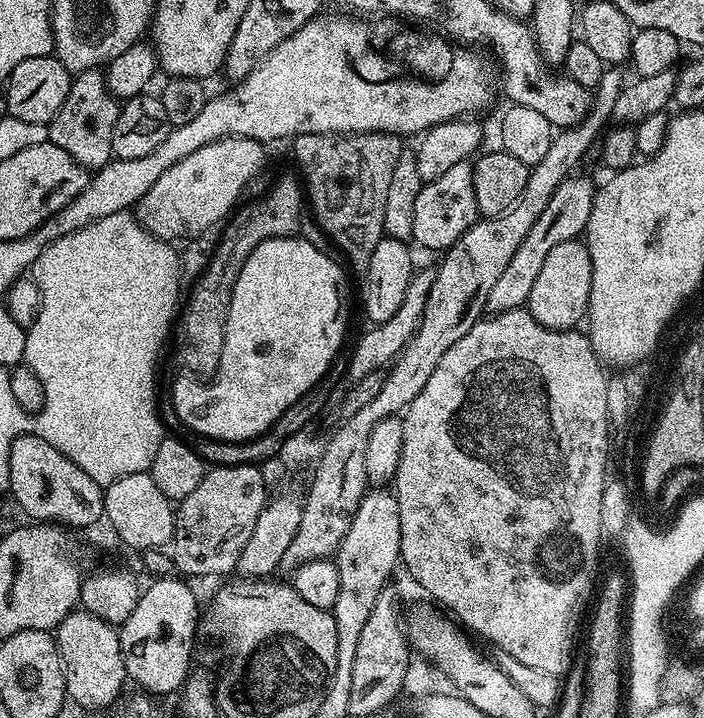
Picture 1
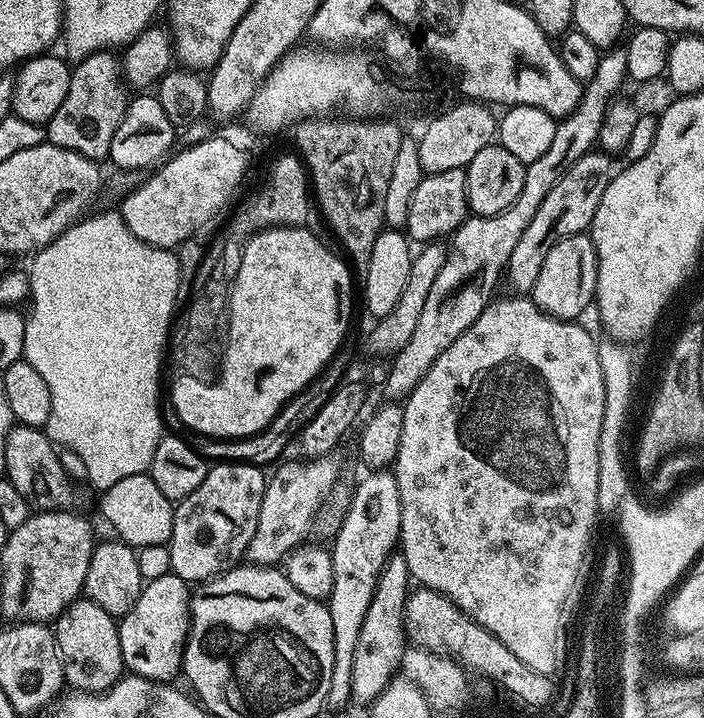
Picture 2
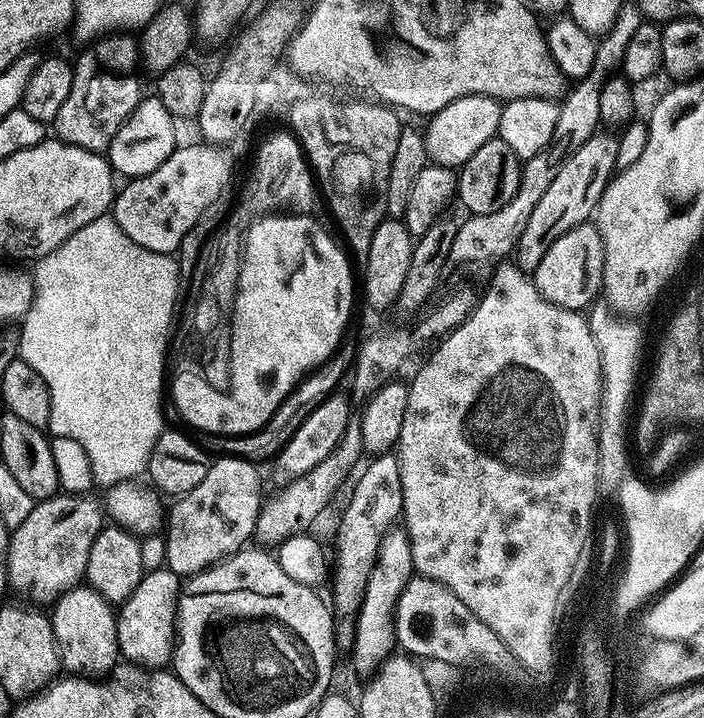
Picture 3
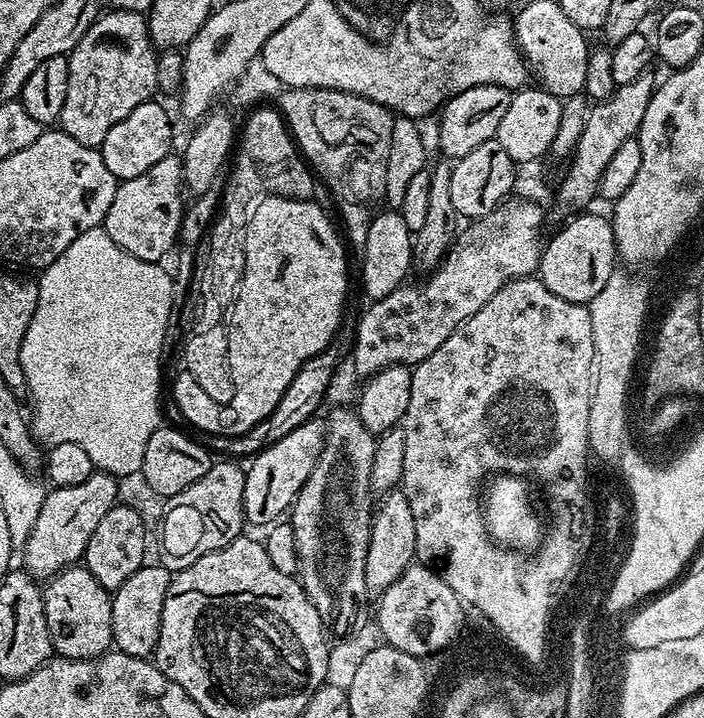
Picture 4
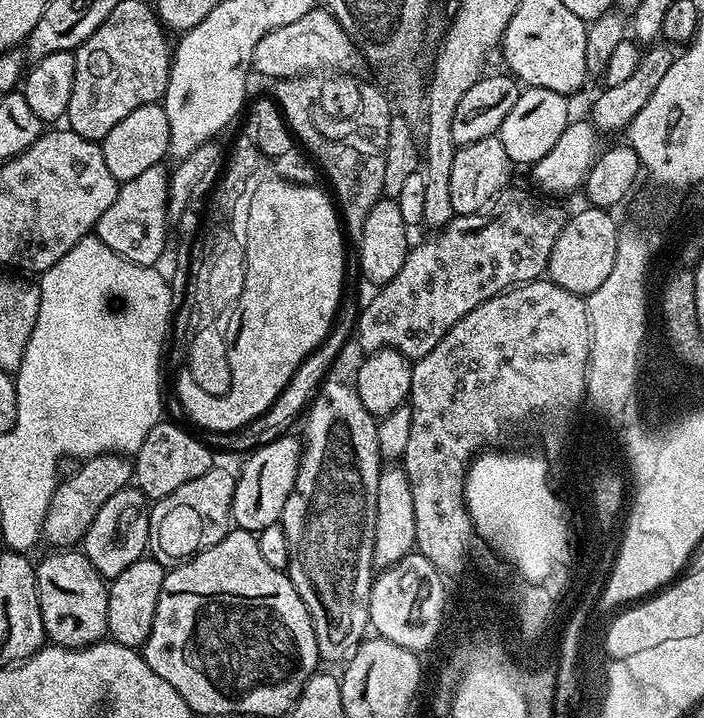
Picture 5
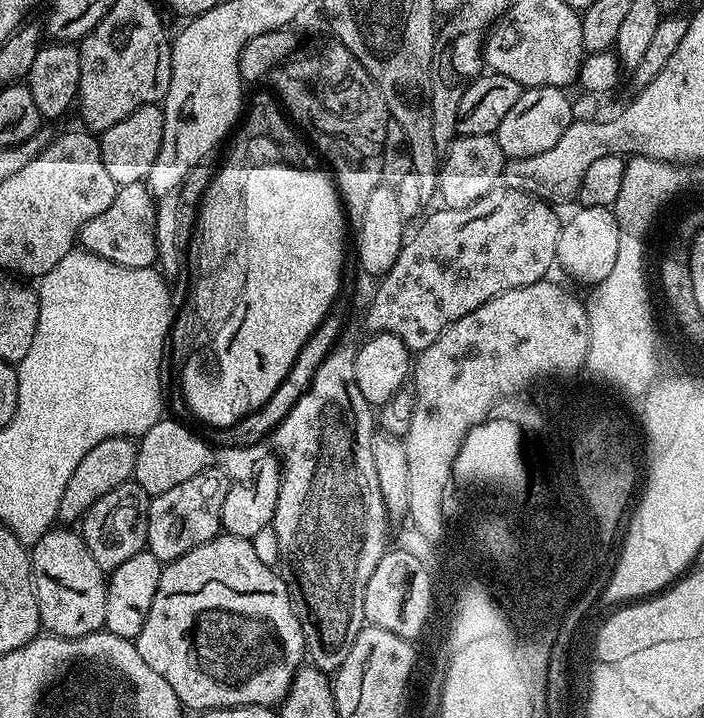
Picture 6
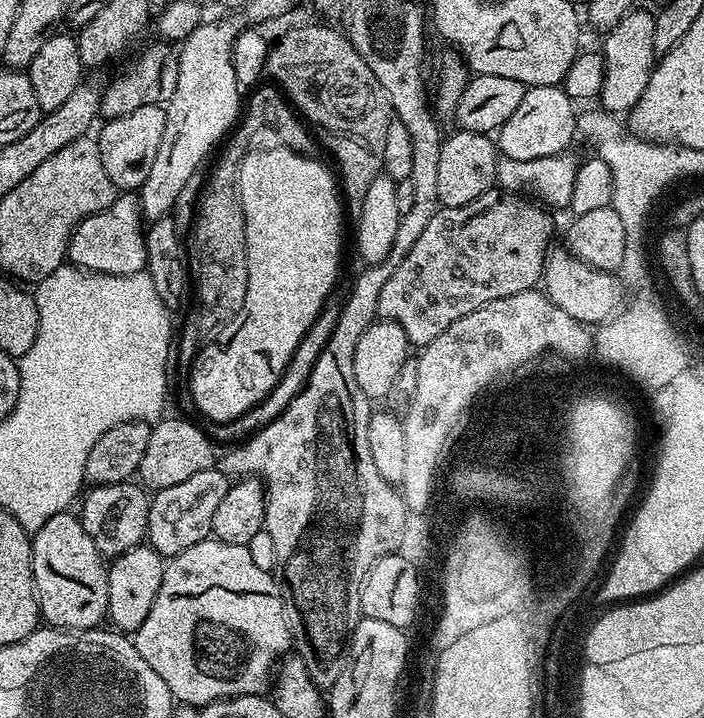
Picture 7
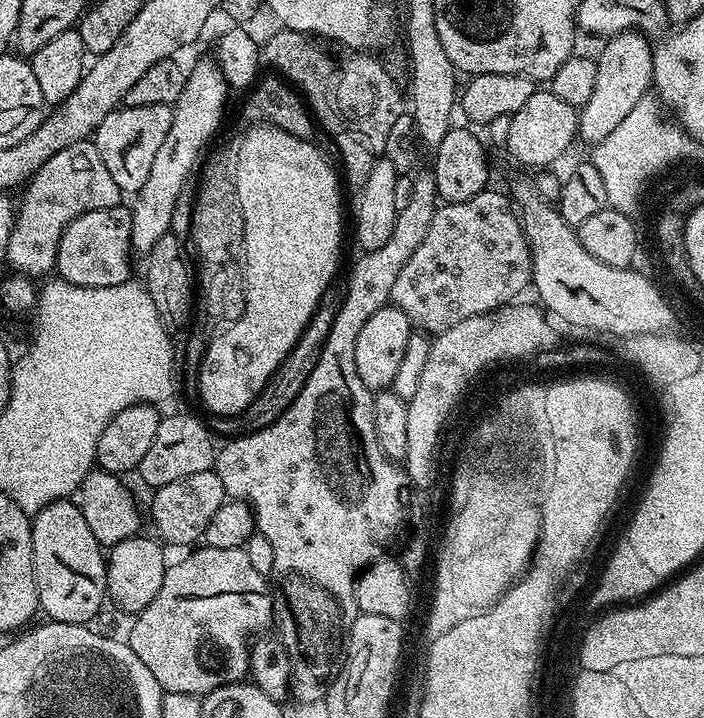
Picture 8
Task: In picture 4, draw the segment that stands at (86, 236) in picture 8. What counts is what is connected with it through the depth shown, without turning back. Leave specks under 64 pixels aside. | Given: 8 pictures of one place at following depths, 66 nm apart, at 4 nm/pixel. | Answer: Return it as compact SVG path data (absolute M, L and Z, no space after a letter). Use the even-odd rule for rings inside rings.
M170 154L162 158L162 162L154 162L146 174L138 174L138 178L119 181L116 185L114 202L110 202L110 210L106 210L106 218L102 225L104 231L122 246L134 258L142 258L146 262L160 262L177 247L180 239L180 224L186 209L186 189L184 184L181 157Z

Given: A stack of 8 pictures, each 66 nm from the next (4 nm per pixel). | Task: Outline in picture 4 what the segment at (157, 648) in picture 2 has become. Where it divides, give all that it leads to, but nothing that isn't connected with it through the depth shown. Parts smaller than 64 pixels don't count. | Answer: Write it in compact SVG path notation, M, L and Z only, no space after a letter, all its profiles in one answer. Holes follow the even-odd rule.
M148 562L143 568L130 574L130 578L126 578L126 582L122 582L120 588L115 589L112 596L112 643L115 651L145 658L151 657L155 653L162 622L162 602L166 598L166 590L170 586L172 578L173 573L169 572L163 563Z

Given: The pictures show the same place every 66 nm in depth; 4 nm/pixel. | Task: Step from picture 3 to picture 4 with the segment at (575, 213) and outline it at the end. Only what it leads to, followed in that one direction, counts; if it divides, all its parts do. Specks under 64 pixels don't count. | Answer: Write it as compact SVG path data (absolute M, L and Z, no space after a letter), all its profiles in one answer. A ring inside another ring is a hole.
M647 71L634 78L634 82L617 84L615 90L605 100L593 103L587 109L584 129L566 166L568 173L561 178L560 189L557 192L555 189L554 192L554 200L556 196L557 202L568 211L568 214L587 209L591 205L588 203L594 198L597 199L602 170L606 170L606 162L614 158L615 152L622 147L622 142L633 139L639 133L642 118L646 118L646 106L650 106L650 98L658 87L658 80L652 75L651 71Z

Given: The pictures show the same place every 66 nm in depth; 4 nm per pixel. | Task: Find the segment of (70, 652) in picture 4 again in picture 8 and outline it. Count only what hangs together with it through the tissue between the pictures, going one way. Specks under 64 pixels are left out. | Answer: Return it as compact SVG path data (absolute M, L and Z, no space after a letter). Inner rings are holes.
M53 498L41 512L31 517L32 522L32 561L34 562L34 578L40 599L39 611L45 612L49 621L57 624L83 624L96 616L96 611L106 604L106 563L105 549L94 538L86 518L82 518L79 503Z

